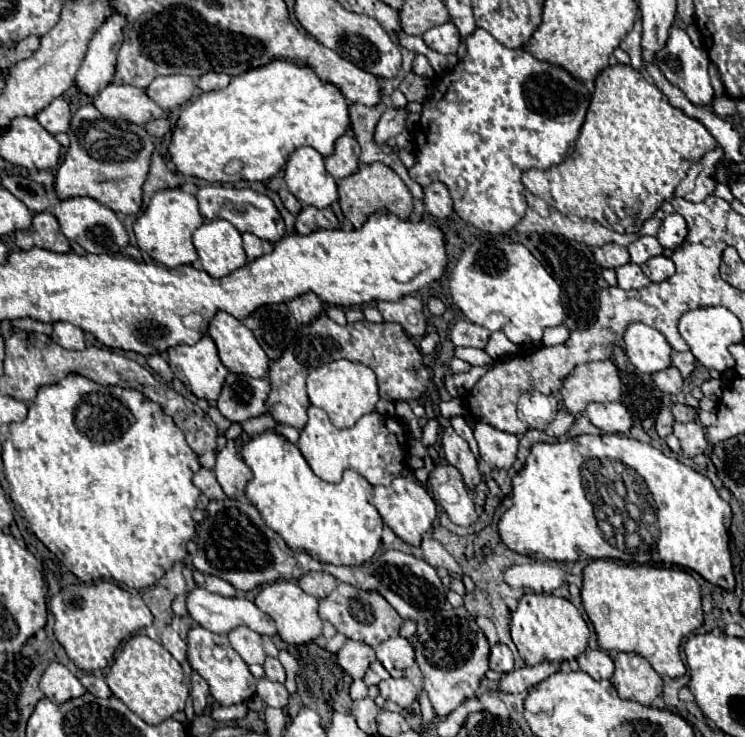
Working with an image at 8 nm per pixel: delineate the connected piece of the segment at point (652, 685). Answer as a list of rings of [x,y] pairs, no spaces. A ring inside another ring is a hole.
[[[618,653],[614,663],[616,671],[612,675],[612,685],[616,687],[622,699],[652,705],[652,701],[662,695],[662,677],[652,669],[652,665],[642,655]]]

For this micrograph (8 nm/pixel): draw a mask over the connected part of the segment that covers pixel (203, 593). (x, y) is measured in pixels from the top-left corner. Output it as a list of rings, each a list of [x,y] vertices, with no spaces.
[[[194,587],[188,595],[186,595],[186,607],[188,607],[188,615],[202,625],[204,629],[212,631],[212,633],[230,633],[232,629],[246,625],[252,631],[260,633],[260,635],[276,635],[276,627],[272,627],[272,619],[268,619],[268,615],[264,615],[252,601],[244,599],[244,597],[222,597],[216,593],[206,591],[204,587]]]

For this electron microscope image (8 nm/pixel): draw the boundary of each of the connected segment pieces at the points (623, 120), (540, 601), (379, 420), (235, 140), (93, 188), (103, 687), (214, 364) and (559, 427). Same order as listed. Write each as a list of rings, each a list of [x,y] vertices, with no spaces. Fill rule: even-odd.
[[[618,63],[614,67],[606,67],[596,79],[596,91],[576,139],[576,151],[562,165],[548,171],[530,169],[522,177],[522,183],[530,193],[544,199],[562,215],[592,219],[618,233],[636,233],[664,201],[674,197],[686,171],[712,149],[716,149],[716,141],[702,123],[686,117],[680,109],[674,109],[668,99],[664,99],[662,91],[658,91],[656,85],[650,85],[640,71]]]
[[[526,593],[520,599],[518,609],[512,613],[510,619],[510,633],[526,665],[538,665],[542,661],[574,659],[586,651],[590,637],[590,629],[582,619],[582,613],[568,599],[538,593]]]
[[[310,405],[308,407],[308,423],[302,429],[298,449],[306,457],[312,471],[328,483],[338,483],[346,469],[354,469],[370,485],[390,485],[392,479],[406,467],[404,443],[388,427],[386,417],[376,411],[362,415],[354,427],[338,429],[332,425],[332,421],[328,419],[328,415],[322,409]]]
[[[274,59],[274,61],[270,61],[270,63],[264,65],[264,67],[250,69],[250,71],[246,71],[246,73],[238,75],[238,77],[232,77],[232,81],[230,81],[228,87],[218,89],[218,91],[202,93],[196,101],[184,105],[184,107],[182,107],[182,113],[180,113],[180,119],[178,119],[178,125],[176,125],[174,133],[172,133],[172,141],[170,141],[168,151],[170,151],[172,163],[174,163],[176,169],[178,169],[180,173],[184,173],[184,175],[194,175],[194,177],[206,179],[206,181],[210,181],[210,183],[236,183],[236,181],[262,181],[262,183],[264,183],[264,181],[276,177],[278,173],[282,173],[282,169],[284,169],[284,165],[286,165],[286,161],[288,161],[288,155],[290,155],[294,149],[300,149],[300,147],[304,147],[304,145],[310,145],[310,147],[314,147],[314,149],[316,149],[320,155],[324,155],[324,157],[332,155],[332,153],[334,153],[334,143],[336,143],[336,139],[342,137],[342,135],[346,133],[346,129],[350,127],[348,107],[350,107],[350,105],[348,105],[348,101],[344,99],[344,95],[340,93],[340,89],[338,89],[336,85],[332,85],[332,83],[322,81],[322,79],[314,73],[312,67],[306,67],[306,65],[300,67],[300,65],[290,63],[290,61]],[[230,161],[240,161],[242,167],[240,167],[238,171],[234,171],[234,173],[228,173],[226,167],[228,167]]]
[[[86,103],[78,107],[78,111],[74,113],[68,137],[70,137],[70,149],[58,169],[54,183],[58,199],[70,199],[82,195],[100,201],[102,205],[110,207],[114,213],[124,213],[124,215],[138,213],[142,205],[142,185],[146,181],[150,169],[150,157],[154,153],[154,143],[152,137],[146,133],[146,129],[140,125],[132,125],[128,121],[106,119],[92,103]]]
[[[86,673],[86,675],[80,679],[80,683],[86,687],[86,691],[90,691],[90,693],[96,695],[96,697],[110,697],[110,695],[112,695],[110,687],[106,685],[104,677],[100,677],[100,675]]]
[[[204,335],[196,345],[170,347],[164,357],[174,377],[178,377],[198,399],[218,399],[228,369],[222,365],[212,337]]]
[[[558,411],[556,419],[546,427],[546,433],[552,435],[552,437],[560,437],[560,435],[564,435],[572,427],[572,423],[574,423],[574,415],[572,413]]]

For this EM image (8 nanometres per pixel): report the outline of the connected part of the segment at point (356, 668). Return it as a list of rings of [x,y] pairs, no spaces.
[[[348,639],[344,647],[338,651],[338,663],[348,671],[354,679],[362,679],[368,665],[376,660],[375,652],[370,645],[362,641],[352,641]]]

